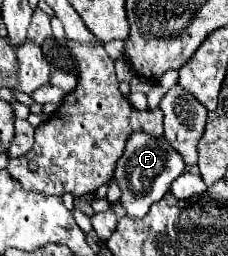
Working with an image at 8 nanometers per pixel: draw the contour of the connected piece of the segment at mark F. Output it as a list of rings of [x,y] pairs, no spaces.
[[[131,135],[127,147],[117,161],[115,181],[121,189],[119,205],[125,209],[127,217],[139,219],[149,213],[149,207],[157,203],[171,187],[171,183],[185,171],[185,163],[175,149],[167,143],[167,139],[155,139],[151,135]]]

